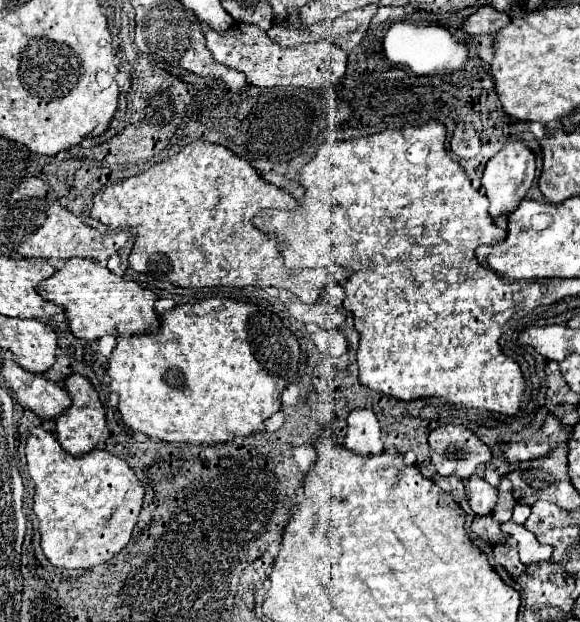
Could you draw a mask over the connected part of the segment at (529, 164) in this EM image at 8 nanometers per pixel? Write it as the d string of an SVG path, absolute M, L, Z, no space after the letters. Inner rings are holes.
M513 140L513 142L507 142L485 166L485 172L483 172L483 188L485 188L485 194L489 198L489 214L491 216L505 216L505 214L511 214L519 202L525 198L527 190L531 188L533 184L533 178L535 178L535 152L523 142L523 140Z

